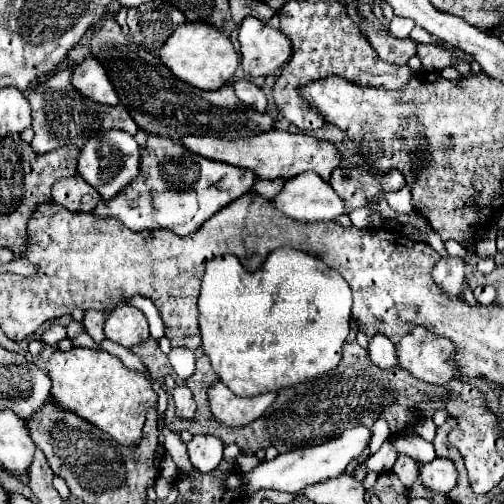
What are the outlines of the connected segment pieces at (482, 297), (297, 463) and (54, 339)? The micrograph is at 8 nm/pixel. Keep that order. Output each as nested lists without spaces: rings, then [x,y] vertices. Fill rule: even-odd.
[[[476,287],[474,289],[474,297],[478,303],[482,305],[490,305],[496,301],[496,289],[494,287]]]
[[[352,427],[352,429],[344,431],[340,437],[326,441],[324,445],[296,449],[296,451],[282,453],[274,459],[264,459],[252,471],[242,475],[242,481],[246,485],[246,493],[252,495],[252,493],[258,493],[262,489],[274,489],[274,491],[286,491],[286,493],[296,495],[308,485],[336,477],[336,475],[344,473],[344,469],[348,467],[348,463],[352,459],[358,459],[362,455],[362,451],[368,447],[370,435],[372,433],[366,427]]]
[[[52,325],[48,331],[44,331],[40,335],[40,343],[50,345],[50,347],[56,347],[64,337],[66,337],[66,329],[62,325]]]

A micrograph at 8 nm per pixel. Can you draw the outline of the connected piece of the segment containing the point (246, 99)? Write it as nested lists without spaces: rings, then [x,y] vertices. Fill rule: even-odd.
[[[238,79],[238,81],[234,81],[232,87],[234,87],[234,93],[238,95],[238,99],[244,105],[248,105],[248,107],[252,107],[256,111],[266,111],[268,101],[266,101],[266,95],[262,93],[262,89],[258,85],[254,85],[248,79]]]

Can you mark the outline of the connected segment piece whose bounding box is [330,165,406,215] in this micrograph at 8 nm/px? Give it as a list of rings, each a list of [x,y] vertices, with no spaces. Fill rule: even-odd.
[[[342,165],[332,173],[330,185],[332,189],[344,199],[344,213],[348,215],[350,211],[358,209],[358,207],[366,207],[366,203],[374,197],[378,197],[380,193],[388,193],[388,191],[400,191],[404,187],[404,177],[400,171],[392,169],[386,175],[370,175],[364,173],[362,167],[350,167],[350,165]]]

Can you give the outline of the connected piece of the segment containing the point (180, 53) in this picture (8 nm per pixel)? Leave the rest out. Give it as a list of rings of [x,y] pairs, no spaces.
[[[186,21],[168,37],[168,41],[160,49],[160,61],[178,79],[192,83],[194,87],[210,89],[210,91],[220,89],[224,83],[232,81],[234,71],[240,63],[232,39],[224,31],[198,21]]]

